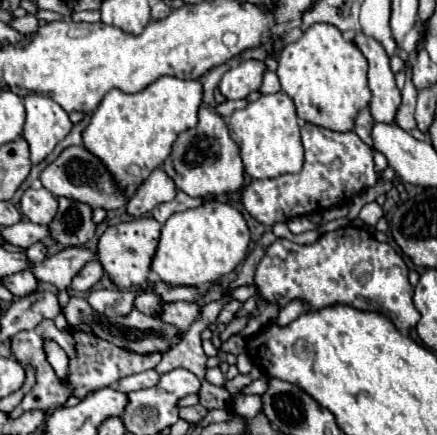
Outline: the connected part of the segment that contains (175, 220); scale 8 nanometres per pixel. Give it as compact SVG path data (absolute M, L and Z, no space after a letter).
M208 200L200 208L192 208L168 218L168 222L162 226L162 236L150 270L156 272L162 282L174 286L214 284L244 260L248 242L250 232L242 212L224 202Z

